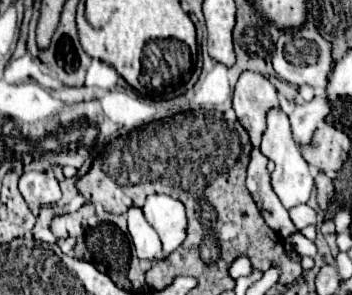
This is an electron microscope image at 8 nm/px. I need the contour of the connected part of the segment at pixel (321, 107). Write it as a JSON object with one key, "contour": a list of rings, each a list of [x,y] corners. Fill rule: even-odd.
{"contour":[[[316,95],[310,103],[300,103],[290,113],[290,125],[292,125],[292,137],[298,147],[308,145],[312,141],[314,129],[318,121],[322,121],[330,113],[330,105],[326,103],[324,95]]]}

